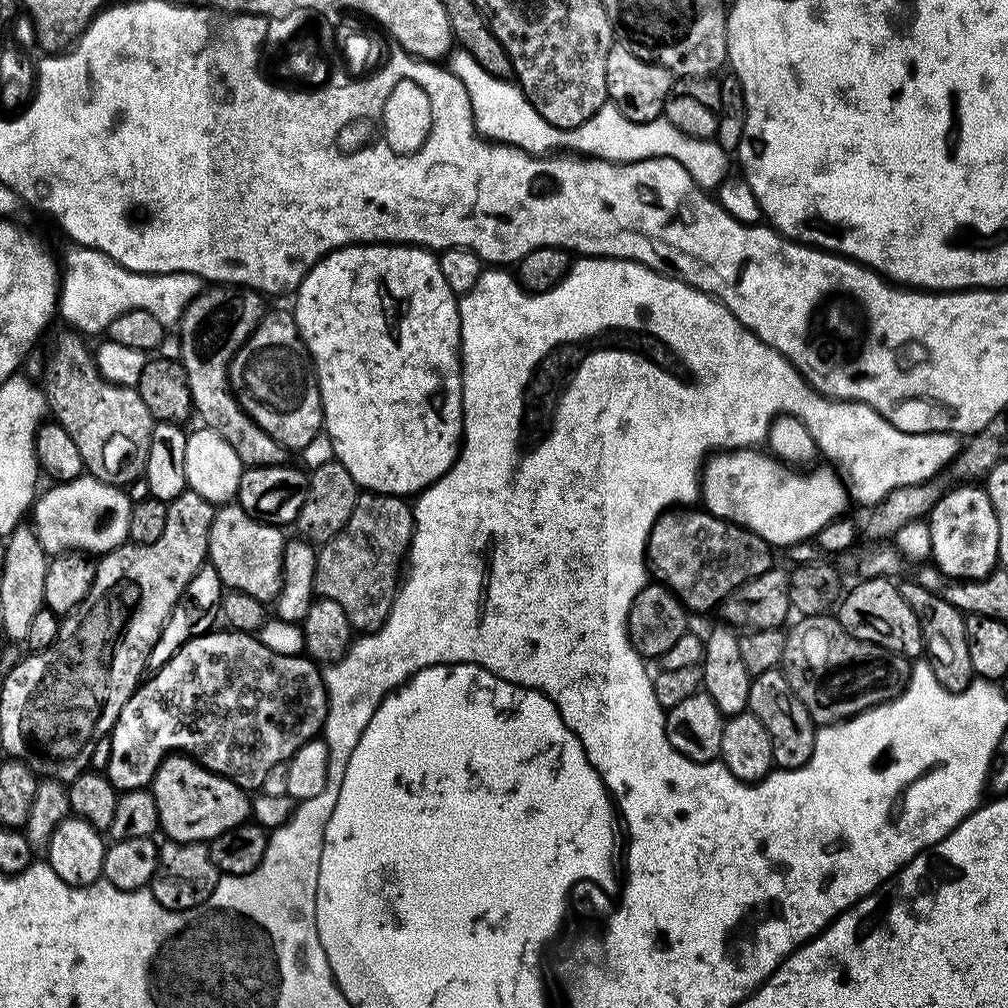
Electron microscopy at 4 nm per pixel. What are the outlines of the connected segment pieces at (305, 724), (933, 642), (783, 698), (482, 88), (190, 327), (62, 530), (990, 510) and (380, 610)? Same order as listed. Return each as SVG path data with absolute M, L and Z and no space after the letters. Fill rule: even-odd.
M211 630L203 636L196 636L192 640L186 641L170 657L168 662L162 665L160 669L153 671L141 683L135 694L126 702L126 706L122 706L122 710L118 714L110 733L112 737L110 742L110 762L106 769L109 782L118 790L148 788L156 777L156 771L160 769L160 763L166 757L176 753L192 757L203 768L209 768L210 771L226 777L227 780L234 782L242 789L260 790L263 789L266 782L266 774L270 774L270 770L274 770L276 764L289 760L307 740L317 739L318 731L323 729L328 717L328 692L324 688L324 677L321 669L307 655L287 656L286 654L274 654L274 650L270 650L255 635L231 630L223 631Z
M908 578L905 584L899 585L899 589L902 598L906 598L910 610L914 610L918 618L918 626L924 635L924 652L938 682L951 692L962 692L969 688L974 679L974 673L970 666L970 650L966 642L965 613L950 606L950 602L946 602L946 598L942 598L938 593L926 590L926 586L917 584L915 579Z
M779 667L752 677L747 711L752 712L754 718L762 722L762 726L766 726L766 734L770 734L772 762L777 769L801 768L806 766L806 762L810 762L814 754L818 725L806 710L806 706L802 706L794 690L790 690L790 682L786 682Z
M463 50L451 53L451 72L459 78L462 86L466 86L470 106L472 107L472 121L476 123L476 130L486 140L497 144L510 144L524 152L533 154L552 154L557 150L567 150L572 154L579 154L598 160L613 160L616 164L629 164L635 160L649 160L650 158L674 158L674 162L682 162L684 169L694 178L699 188L716 190L729 175L729 153L715 139L699 140L687 136L678 126L674 126L663 118L650 122L630 122L610 102L605 102L593 116L577 128L559 128L550 122L527 98L524 92L515 84L506 80L499 80L494 74L482 70L474 58Z
M216 286L213 289L213 292L202 291L189 302L178 325L178 359L186 370L195 415L200 415L199 423L203 427L230 442L230 448L234 450L234 454L238 454L241 464L257 468L289 463L289 449L270 438L270 434L266 434L266 430L262 430L258 422L244 413L240 401L230 391L228 379L232 357L248 341L250 334L266 315L265 297L255 288Z
M82 474L76 480L56 482L49 492L41 491L30 512L30 523L49 557L65 552L103 554L128 540L133 502L123 487Z
M972 482L943 493L926 519L932 543L931 559L935 567L954 580L984 580L997 567L998 518L987 491Z
M361 491L348 525L317 551L315 595L338 602L338 606L346 610L353 629L367 634L381 628L402 583L402 561L408 555L413 527L407 499L387 496L384 492Z

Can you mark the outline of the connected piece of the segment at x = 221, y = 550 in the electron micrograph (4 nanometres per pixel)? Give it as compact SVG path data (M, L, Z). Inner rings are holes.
M229 502L217 511L212 520L212 528L208 531L208 560L220 575L225 589L234 592L245 592L265 602L275 601L280 593L280 575L284 561L285 533L274 524L261 524L250 514L240 509L239 503Z

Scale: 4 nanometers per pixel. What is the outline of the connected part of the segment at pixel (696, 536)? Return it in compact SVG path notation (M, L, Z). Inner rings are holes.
M669 510L654 522L648 539L648 571L675 592L689 613L719 609L741 584L774 567L773 545L749 528L719 520L707 510Z

